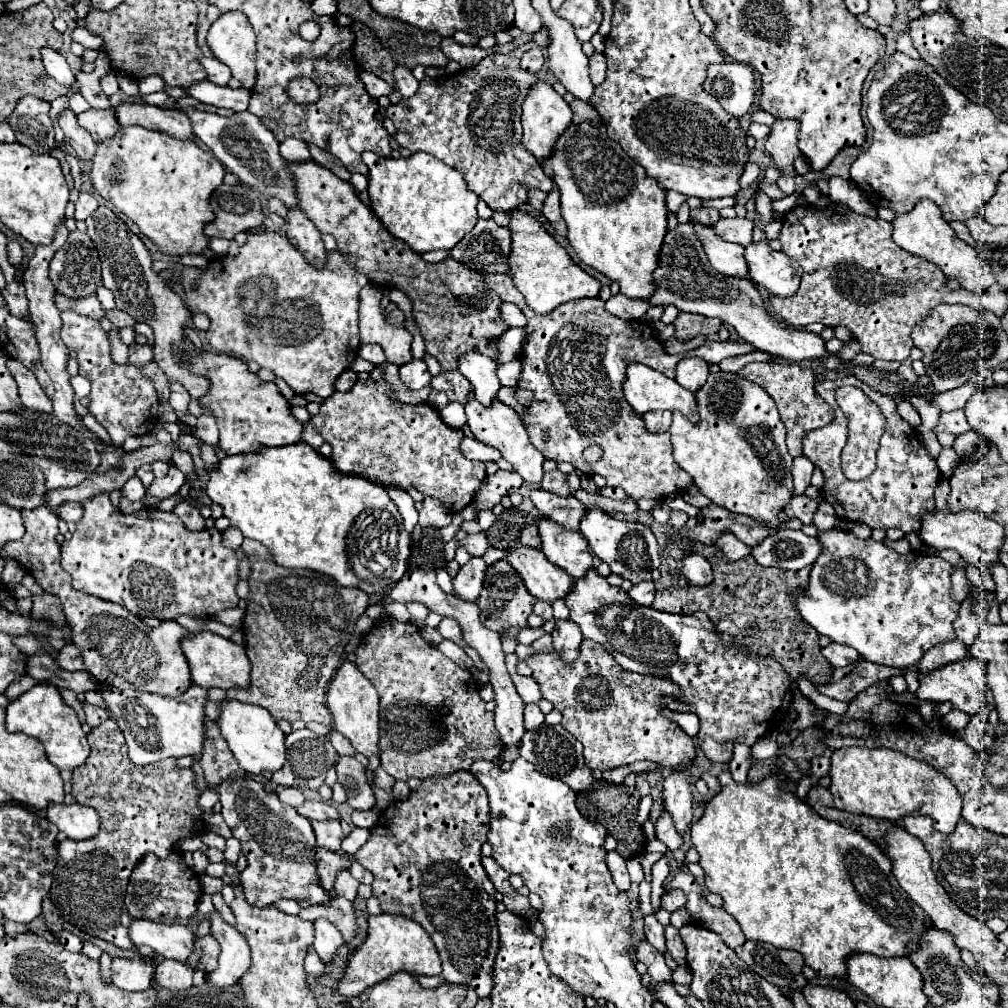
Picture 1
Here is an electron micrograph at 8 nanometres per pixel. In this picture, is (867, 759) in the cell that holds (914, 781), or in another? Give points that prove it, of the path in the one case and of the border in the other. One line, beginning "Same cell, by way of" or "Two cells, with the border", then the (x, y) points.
Same cell, by way of (906, 785), (877, 770)

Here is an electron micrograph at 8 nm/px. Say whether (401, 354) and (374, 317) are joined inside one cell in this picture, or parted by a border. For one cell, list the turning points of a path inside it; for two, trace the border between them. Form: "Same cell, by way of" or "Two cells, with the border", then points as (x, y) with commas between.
Same cell, by way of (385, 336)

